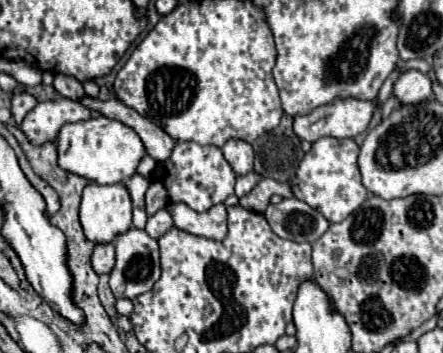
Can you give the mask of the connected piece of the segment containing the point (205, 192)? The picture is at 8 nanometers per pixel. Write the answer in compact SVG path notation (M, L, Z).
M177 141L171 157L163 163L157 163L153 179L167 187L169 201L183 201L195 211L207 211L211 205L223 203L229 195L233 195L237 175L231 165L227 165L219 147L199 145L193 141Z

